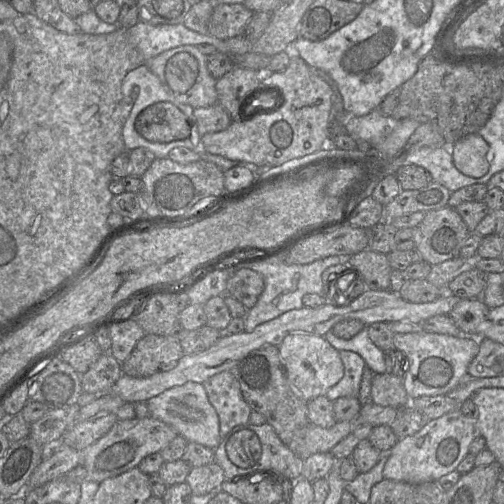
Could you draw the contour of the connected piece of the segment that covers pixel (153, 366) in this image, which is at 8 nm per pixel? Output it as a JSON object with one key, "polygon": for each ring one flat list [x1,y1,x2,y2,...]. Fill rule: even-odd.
{"polygon":[[146,334,122,364,123,374,149,377,174,368,184,355,179,339,168,335]]}

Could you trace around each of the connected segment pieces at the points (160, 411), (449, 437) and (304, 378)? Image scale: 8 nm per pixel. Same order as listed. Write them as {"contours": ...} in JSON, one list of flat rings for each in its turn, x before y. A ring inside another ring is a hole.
{"contours":[[[188,382,168,389,147,402,150,415,170,427,188,442,194,442,215,450,222,440,220,422,215,408,201,383]],[[460,410,430,420,417,433,398,440,390,450,383,477,412,484,437,482,457,469,477,434,477,420,466,417]],[[307,332,291,333,283,339,278,349,290,387,296,395,307,402,326,395,327,391,344,376,340,352,324,336]]]}

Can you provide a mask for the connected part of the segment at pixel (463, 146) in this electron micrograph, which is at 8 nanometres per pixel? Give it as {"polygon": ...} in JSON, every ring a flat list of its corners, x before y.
{"polygon":[[479,133,464,135,451,146,455,167,471,178,483,177,490,168,490,146]]}

